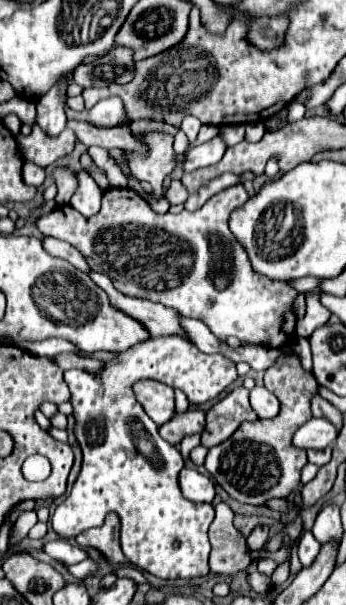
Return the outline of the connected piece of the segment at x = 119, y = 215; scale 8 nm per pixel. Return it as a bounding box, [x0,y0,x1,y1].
[38,185,296,345]

